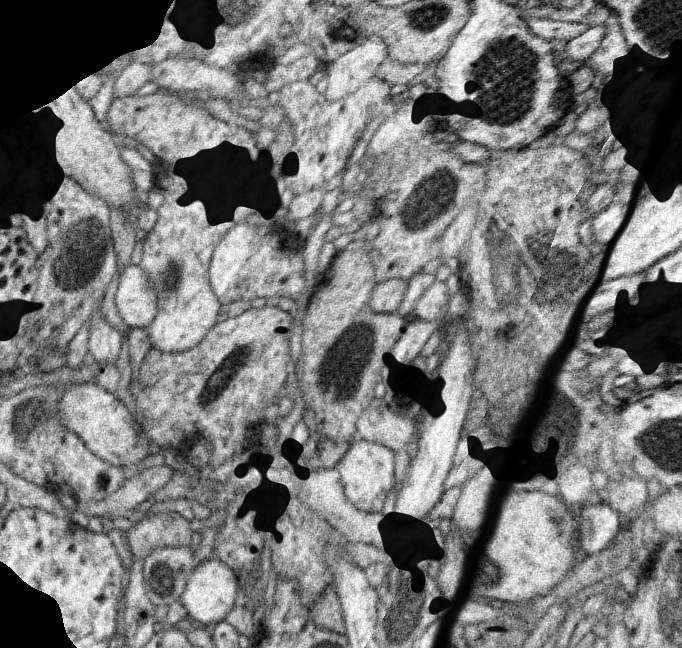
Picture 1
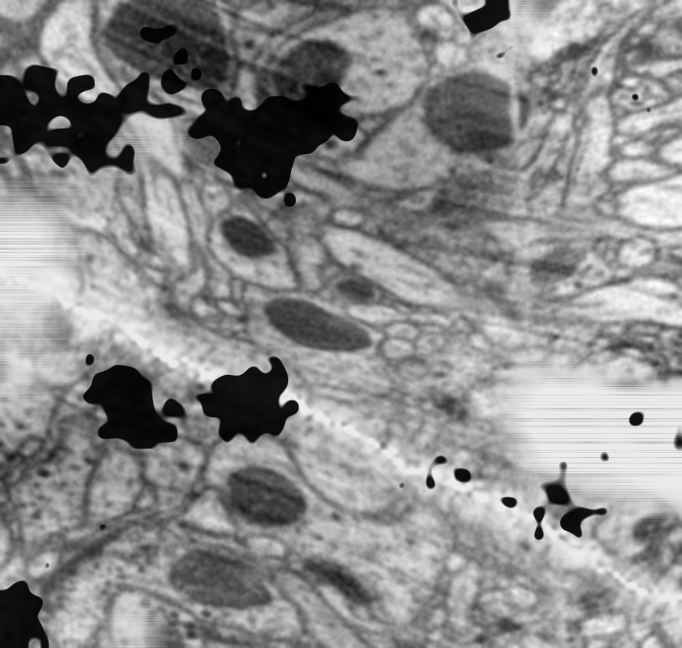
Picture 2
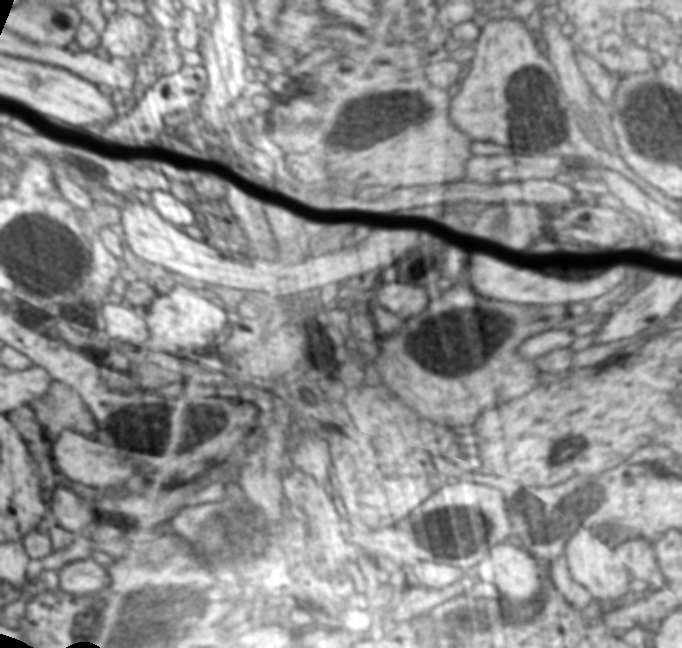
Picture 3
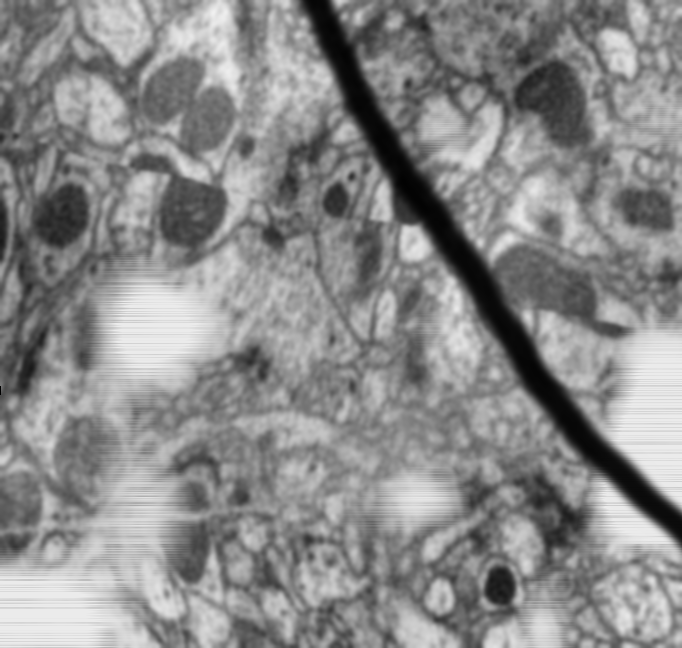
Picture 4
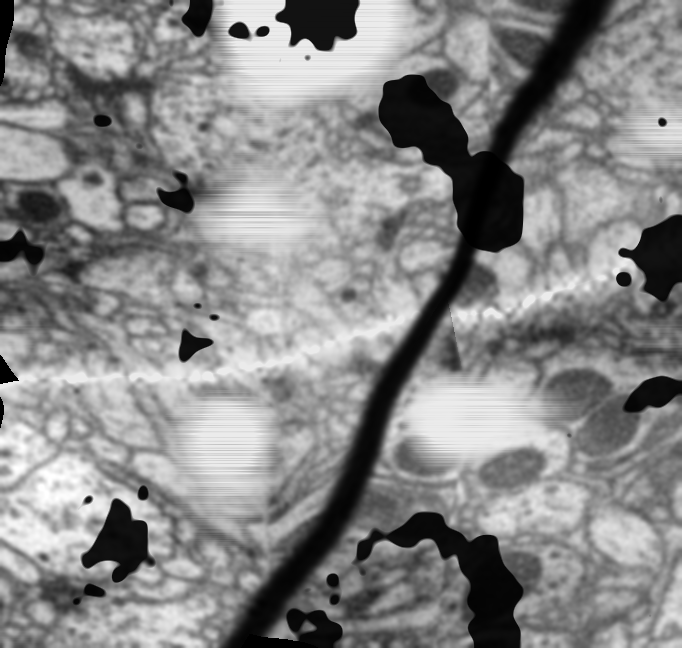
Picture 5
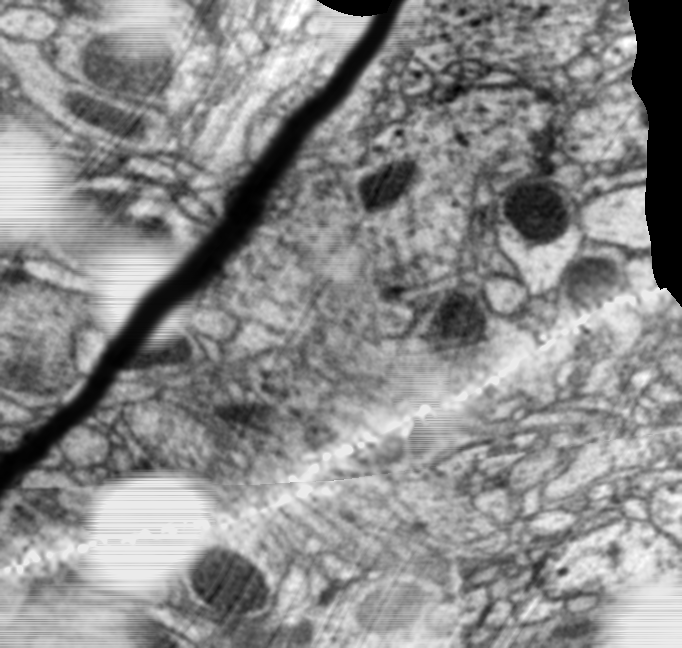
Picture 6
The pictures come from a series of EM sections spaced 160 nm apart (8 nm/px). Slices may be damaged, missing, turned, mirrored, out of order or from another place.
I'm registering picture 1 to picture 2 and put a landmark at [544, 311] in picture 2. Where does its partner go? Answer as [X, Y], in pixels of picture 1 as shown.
[521, 218]

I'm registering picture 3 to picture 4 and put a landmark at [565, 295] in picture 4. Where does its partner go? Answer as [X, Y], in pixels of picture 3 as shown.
[525, 89]

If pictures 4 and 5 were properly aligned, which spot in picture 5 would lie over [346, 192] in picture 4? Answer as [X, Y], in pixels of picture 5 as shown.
[485, 270]

